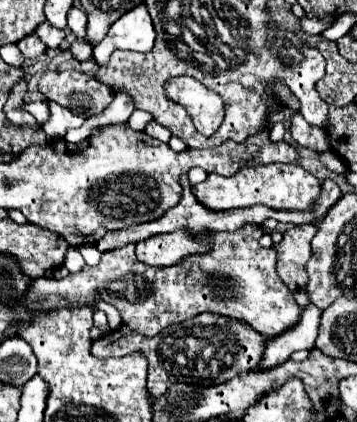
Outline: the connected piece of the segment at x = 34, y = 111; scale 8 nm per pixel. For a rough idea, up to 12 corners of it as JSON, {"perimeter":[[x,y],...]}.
{"perimeter":[[46,101],[22,103],[22,109],[42,125],[48,119]]}

